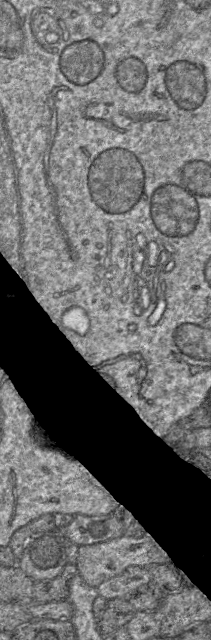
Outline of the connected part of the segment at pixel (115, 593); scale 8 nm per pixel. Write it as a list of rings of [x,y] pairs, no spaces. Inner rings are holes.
[[[129,567],[123,573],[108,579],[98,587],[98,593],[106,600],[127,598],[141,586],[150,585],[150,574],[147,568]]]

